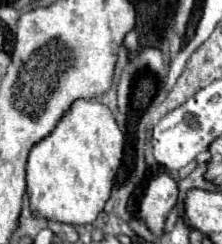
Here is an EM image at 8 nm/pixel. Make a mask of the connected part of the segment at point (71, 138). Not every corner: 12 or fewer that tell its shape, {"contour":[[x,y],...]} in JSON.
{"contour":[[78,99],[30,151],[30,211],[72,227],[110,197],[124,135]]}

